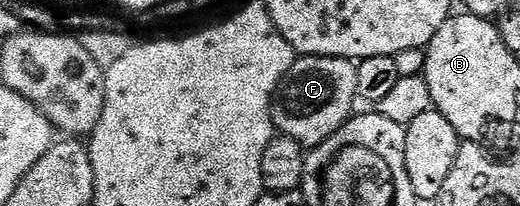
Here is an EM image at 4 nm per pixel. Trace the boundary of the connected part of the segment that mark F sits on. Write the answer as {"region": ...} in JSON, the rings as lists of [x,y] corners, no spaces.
{"region":[[[306,55],[297,58],[293,67],[286,73],[286,77],[276,87],[272,95],[272,125],[279,134],[298,141],[301,147],[311,149],[326,141],[354,114],[352,106],[358,103],[356,90],[358,77],[356,63],[351,59],[335,59],[334,57],[318,57]]]}

